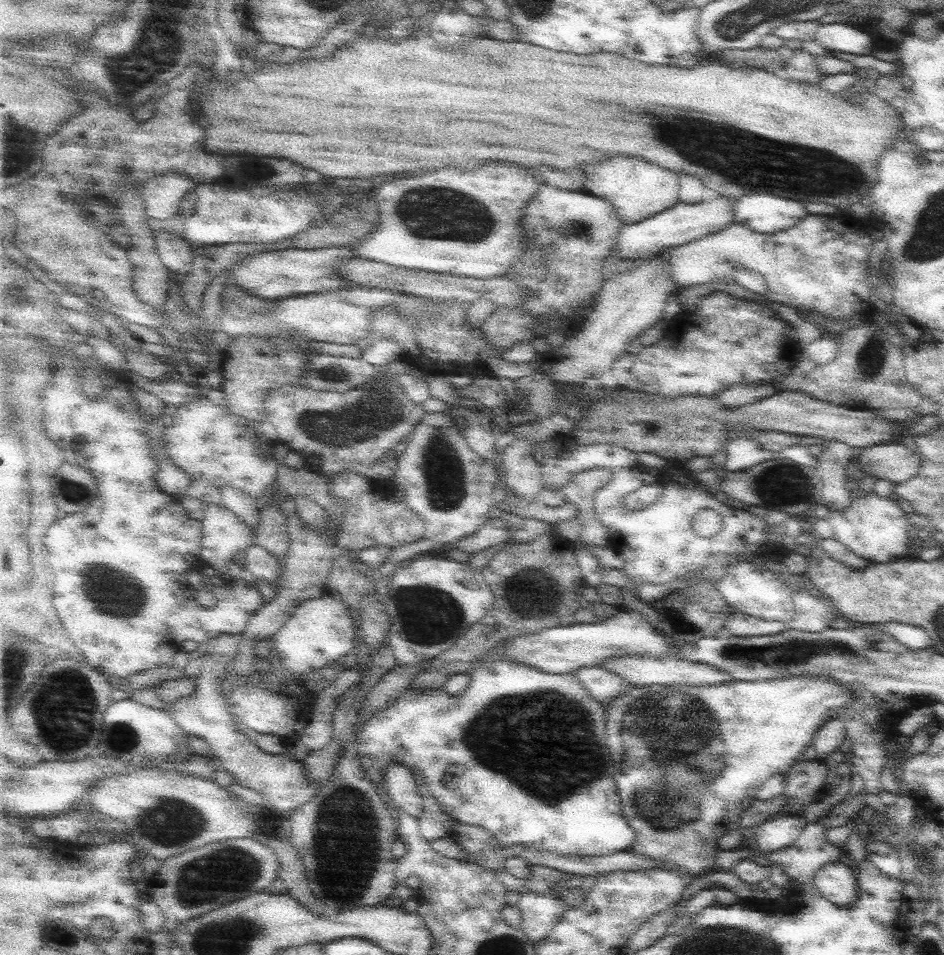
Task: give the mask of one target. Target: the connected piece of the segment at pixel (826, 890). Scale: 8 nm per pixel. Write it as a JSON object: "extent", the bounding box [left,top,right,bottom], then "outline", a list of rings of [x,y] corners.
{"extent":[814,859,860,908],"outline":[[[842,859],[824,864],[814,876],[814,885],[824,898],[842,908],[854,904],[860,892],[856,872],[844,864]]]}

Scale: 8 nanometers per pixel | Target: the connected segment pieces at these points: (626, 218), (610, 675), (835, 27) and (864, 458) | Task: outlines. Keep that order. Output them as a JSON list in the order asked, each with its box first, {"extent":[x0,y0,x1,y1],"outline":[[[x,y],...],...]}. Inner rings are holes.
[{"extent":[582,156,680,225],"outline":[[[614,156],[596,166],[584,166],[584,170],[586,188],[583,188],[582,192],[611,202],[624,225],[655,217],[680,202],[679,175],[662,166],[654,166],[642,158]]]},{"extent":[574,666,634,706],"outline":[[[598,666],[582,668],[574,672],[574,676],[604,706],[608,705],[612,699],[618,697],[620,693],[626,693],[628,689],[634,687],[634,684],[630,680],[624,680],[622,676],[618,676],[618,674],[610,670],[606,671],[604,668]]]},{"extent":[815,23,876,55],"outline":[[[829,23],[820,25],[816,31],[815,42],[828,52],[871,55],[876,47],[872,36],[864,29],[848,23]]]},{"extent":[859,441,923,484],"outline":[[[892,441],[866,447],[859,456],[859,467],[864,468],[866,476],[873,475],[878,479],[888,479],[898,484],[906,482],[918,474],[920,466],[922,466],[922,459],[923,456],[918,451],[914,452],[901,442]]]}]

